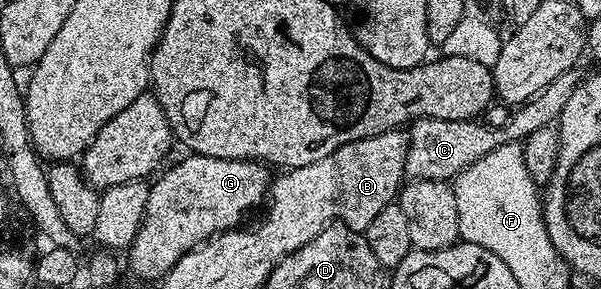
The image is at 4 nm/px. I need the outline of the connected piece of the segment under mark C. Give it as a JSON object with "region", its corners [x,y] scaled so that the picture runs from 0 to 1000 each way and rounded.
{"region":[[[950,239],[932,253],[918,294],[905,294],[899,322],[892,322],[875,356],[860,360],[850,381],[844,429],[835,443],[809,436],[802,419],[774,412],[772,419],[732,419],[730,412],[691,412],[681,429],[676,467],[676,540],[672,543],[674,616],[734,619],[754,626],[779,571],[785,571],[832,502],[874,488],[892,446],[927,429],[935,408],[938,363],[945,363],[945,336],[962,304],[965,260]]]}

